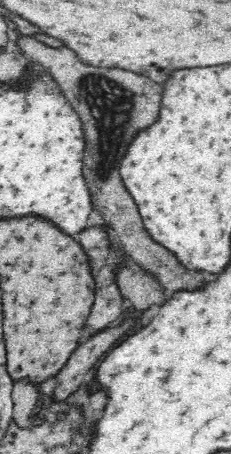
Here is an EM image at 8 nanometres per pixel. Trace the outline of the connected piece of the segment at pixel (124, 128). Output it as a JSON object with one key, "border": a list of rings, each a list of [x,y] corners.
{"border":[[[19,32],[16,46],[30,62],[47,68],[45,74],[51,76],[58,92],[71,105],[81,121],[87,142],[82,173],[91,195],[91,204],[102,213],[104,220],[112,228],[123,253],[143,269],[157,275],[171,294],[185,290],[195,292],[207,286],[209,282],[215,282],[213,274],[191,272],[183,268],[171,253],[151,241],[144,230],[143,220],[135,202],[121,181],[119,165],[136,139],[135,136],[159,120],[163,86],[131,70],[91,66],[89,62],[83,62],[71,48],[52,48],[32,35]]]}

